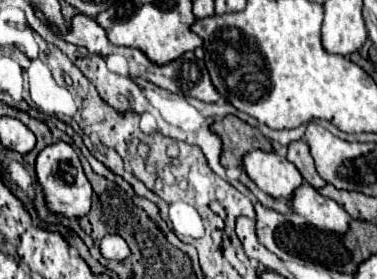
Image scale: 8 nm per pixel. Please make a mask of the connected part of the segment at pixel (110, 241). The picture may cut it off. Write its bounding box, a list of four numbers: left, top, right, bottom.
[99,233,131,261]

